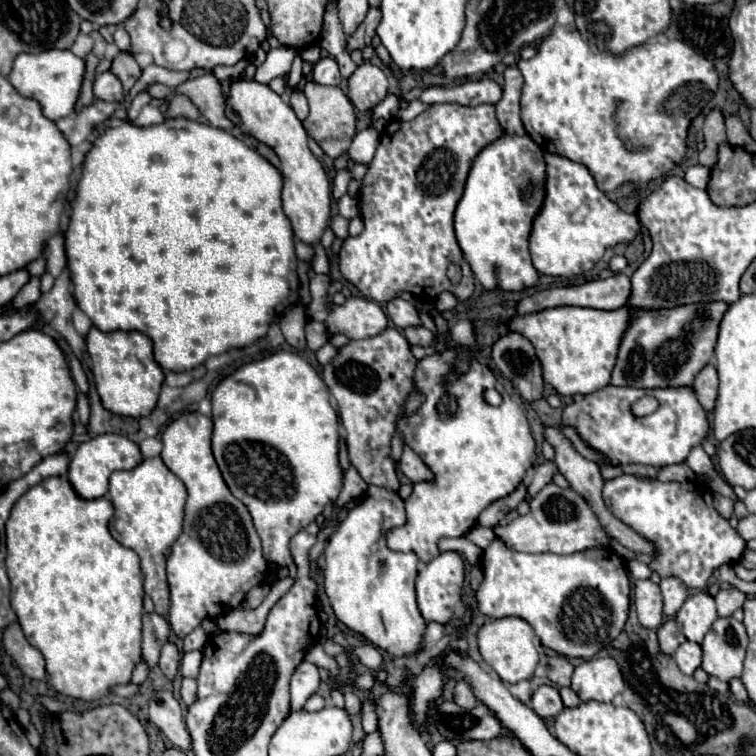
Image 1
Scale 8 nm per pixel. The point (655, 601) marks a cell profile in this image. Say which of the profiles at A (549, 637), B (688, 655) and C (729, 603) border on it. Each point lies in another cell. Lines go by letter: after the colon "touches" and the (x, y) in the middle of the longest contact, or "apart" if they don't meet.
A: touches (631, 591)
B: apart
C: apart

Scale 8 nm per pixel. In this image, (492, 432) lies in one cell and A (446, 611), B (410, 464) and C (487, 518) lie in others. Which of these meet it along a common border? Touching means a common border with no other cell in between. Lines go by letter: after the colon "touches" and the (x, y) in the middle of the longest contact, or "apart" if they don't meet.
A: touches (432, 559)
B: touches (422, 462)
C: touches (497, 499)

